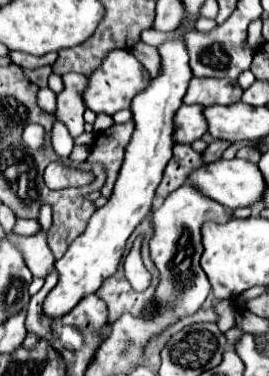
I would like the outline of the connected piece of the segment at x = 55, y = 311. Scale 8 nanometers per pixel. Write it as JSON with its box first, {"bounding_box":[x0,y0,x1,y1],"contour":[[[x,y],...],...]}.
{"bounding_box":[44,37,192,317],"contour":[[[184,37],[160,45],[160,57],[162,57],[162,71],[160,77],[152,79],[150,85],[138,93],[132,101],[132,113],[134,113],[134,135],[126,147],[124,165],[120,169],[118,181],[114,185],[114,191],[104,207],[100,207],[86,227],[86,231],[76,237],[62,259],[56,261],[58,271],[58,283],[48,293],[44,301],[44,313],[48,317],[62,317],[74,305],[78,305],[80,299],[86,295],[92,295],[100,289],[100,285],[112,277],[118,269],[118,263],[124,255],[124,247],[136,225],[148,215],[154,199],[154,191],[162,179],[164,167],[172,157],[174,147],[174,115],[182,105],[182,97],[188,89],[188,81],[192,79],[190,67],[188,67],[188,53],[184,47]]]}

